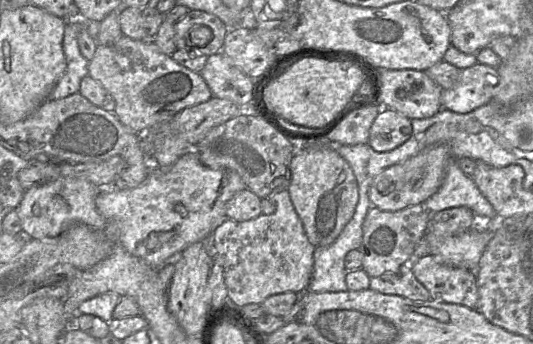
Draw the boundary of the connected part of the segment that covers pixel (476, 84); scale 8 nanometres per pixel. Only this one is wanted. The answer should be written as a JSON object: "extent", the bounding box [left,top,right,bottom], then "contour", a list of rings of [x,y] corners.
{"extent":[442,63,498,114],"contour":[[[477,63],[461,70],[458,84],[442,90],[442,109],[466,114],[492,101],[493,86],[487,82],[488,74],[498,78],[497,68]]]}

